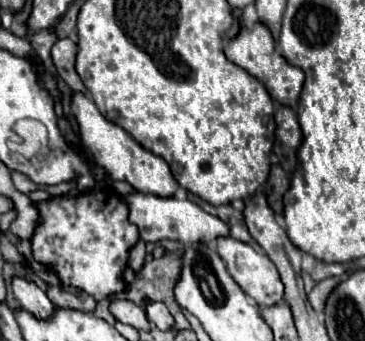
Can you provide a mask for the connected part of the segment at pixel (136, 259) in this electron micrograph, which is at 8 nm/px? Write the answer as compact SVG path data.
M137 241L129 251L129 267L137 271L143 265L143 259L145 259L145 243Z

